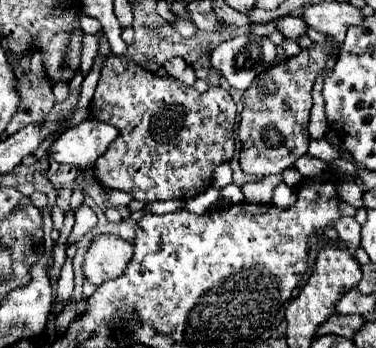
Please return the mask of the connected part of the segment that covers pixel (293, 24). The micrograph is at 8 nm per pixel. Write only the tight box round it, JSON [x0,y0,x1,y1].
[276,16,308,42]

